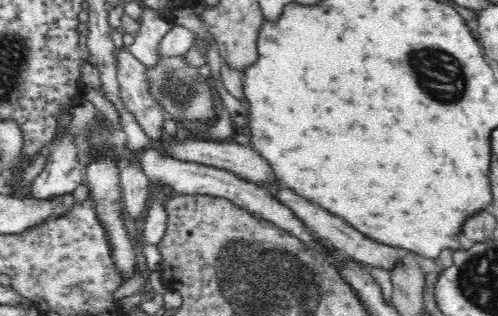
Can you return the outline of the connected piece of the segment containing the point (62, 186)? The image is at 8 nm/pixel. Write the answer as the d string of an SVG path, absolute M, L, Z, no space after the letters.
M65 137L59 143L49 145L50 154L43 172L30 183L28 197L52 200L69 195L84 183L86 167L78 161L80 147L74 145L74 137Z

